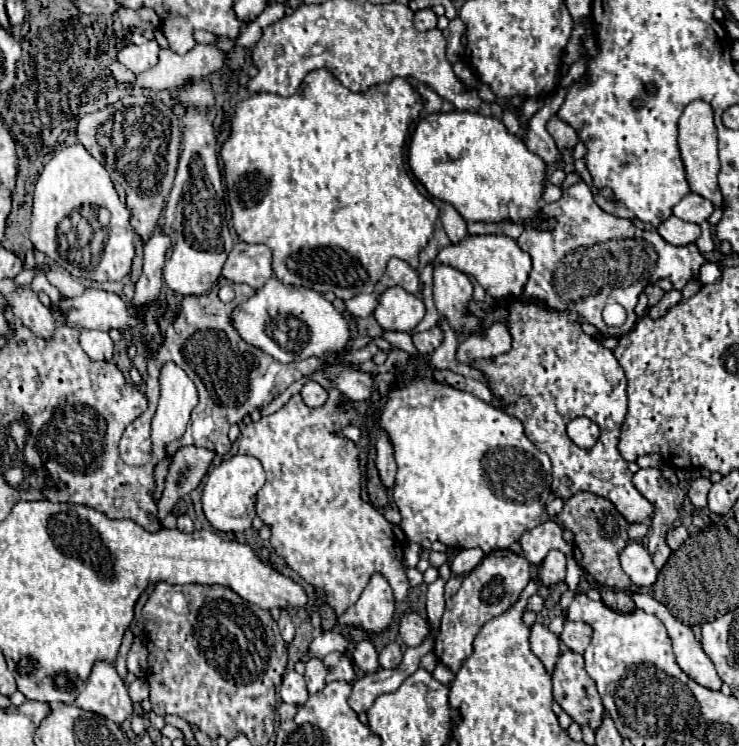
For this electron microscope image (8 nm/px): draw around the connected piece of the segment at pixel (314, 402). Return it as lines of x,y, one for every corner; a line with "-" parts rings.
307,380
307,382
303,384
303,388
301,388
301,396
303,396
303,400
305,400
307,406
317,408
317,406
323,406
323,404
325,404
325,400
327,400
327,390
325,390
319,382

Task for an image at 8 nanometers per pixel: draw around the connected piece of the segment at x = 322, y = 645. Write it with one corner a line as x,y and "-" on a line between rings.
329,630
329,632
323,632
319,634
313,642
311,642
311,648
309,648
309,654
303,656
303,662
309,660
309,656
317,656
317,658
323,658
331,652
347,652
351,650
353,644
347,636
343,636
341,632
335,632
335,630

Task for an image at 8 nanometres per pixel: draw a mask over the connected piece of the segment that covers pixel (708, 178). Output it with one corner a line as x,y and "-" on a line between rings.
695,100
685,106
681,118
679,118
679,150
681,158
685,162
687,180
693,192
701,194
703,198
711,200
715,206
721,206
723,198
717,186
717,174
719,174
719,156
717,156
717,130
713,124
713,108
703,102

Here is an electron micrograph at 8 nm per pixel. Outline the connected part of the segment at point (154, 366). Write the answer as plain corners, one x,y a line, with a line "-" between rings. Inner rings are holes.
219,278
219,282
205,294
199,296
185,296
181,302
181,310
177,318
171,322
171,326
165,330
165,340
155,358
147,364
147,400
149,406
147,410
127,426
123,432
119,452
125,464
129,466
143,466
151,460
151,440
149,440
149,428
151,428
151,418
155,414
155,406
159,400
159,368
163,362
175,362
181,366
189,378
193,378
197,390
199,390
199,404
195,406
191,414
191,424
187,426
187,432
167,444
167,454
173,456
181,446
193,444
193,446
203,446
213,450
215,454
227,454
231,450
231,442
227,438
229,426
237,420
241,422
245,418
245,410
257,410
267,406
275,396
283,394
293,382
301,380
303,376
311,376
315,370
321,368
319,358
307,358
291,364
281,364
269,360
269,354
263,354
263,350
251,346
249,342
243,342
239,338
239,332
235,326
231,326
231,310
251,298
255,294
255,288
247,284
235,284
227,278
-
221,286
231,286
235,290
235,298
231,302
221,302
217,292
-
193,334
213,334
209,340
205,340
201,346
195,346
189,342

